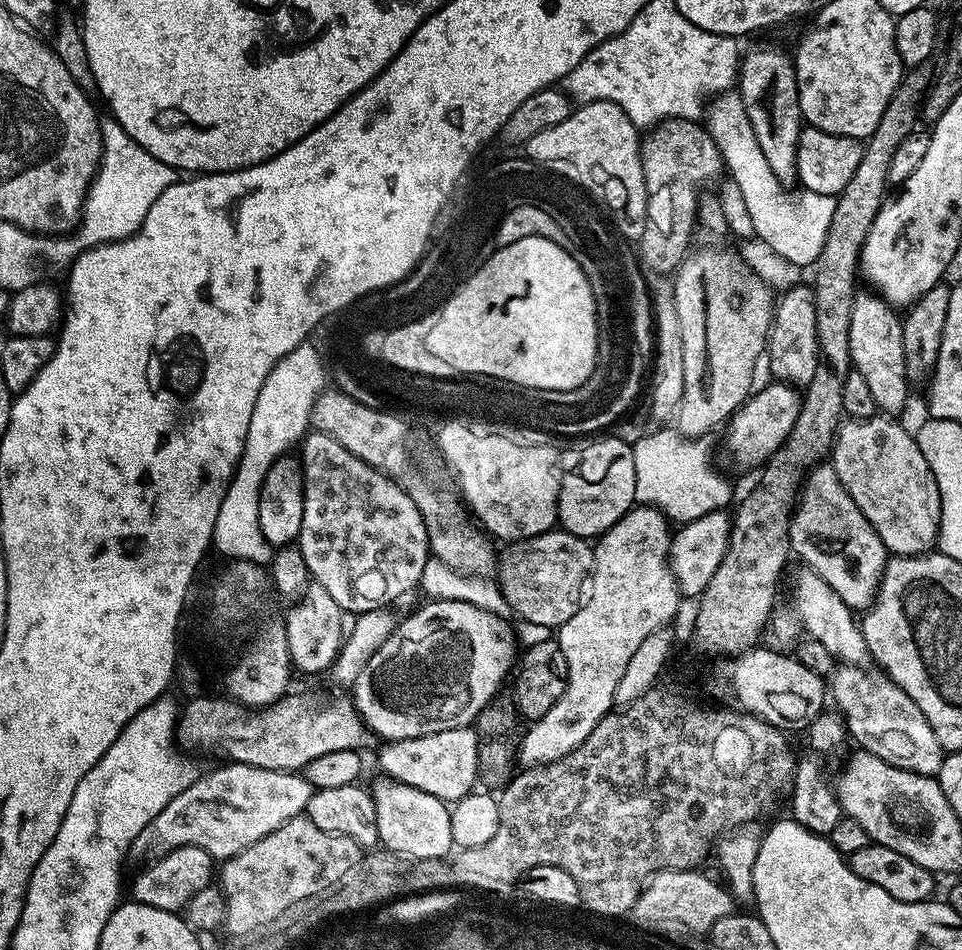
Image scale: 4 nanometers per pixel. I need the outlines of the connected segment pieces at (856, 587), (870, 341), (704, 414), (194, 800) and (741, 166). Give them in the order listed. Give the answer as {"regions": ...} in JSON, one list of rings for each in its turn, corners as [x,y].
{"regions":[[[[821,462],[805,475],[792,510],[788,543],[791,551],[800,555],[799,563],[814,570],[814,574],[818,574],[818,578],[822,578],[822,582],[826,582],[848,608],[871,608],[890,553],[882,538],[878,538],[874,526],[870,526],[862,510],[858,510],[854,498],[850,498],[846,486],[842,486],[831,463]]],[[[872,290],[867,291],[857,291],[854,298],[854,310],[850,310],[850,358],[855,372],[862,374],[862,378],[867,383],[877,409],[885,416],[896,418],[907,406],[908,391],[910,391],[906,378],[906,349],[902,347],[902,320],[899,315],[896,317],[897,309],[883,296]]],[[[728,246],[723,247],[701,247],[699,250],[693,251],[691,255],[685,259],[680,265],[674,276],[674,302],[678,306],[678,322],[682,322],[682,368],[686,370],[686,382],[684,383],[685,393],[694,394],[694,404],[685,403],[679,409],[678,421],[680,420],[680,428],[688,436],[704,436],[711,430],[715,424],[723,425],[725,421],[731,417],[732,413],[748,399],[753,391],[754,383],[752,379],[756,376],[756,363],[761,363],[762,357],[765,355],[768,347],[768,331],[772,329],[772,313],[774,311],[774,295],[768,289],[768,284],[756,272],[751,272],[744,265],[744,260],[736,252],[731,252]]],[[[235,762],[225,765],[213,772],[205,771],[193,784],[186,786],[186,790],[134,838],[131,851],[155,858],[182,846],[198,846],[223,862],[246,850],[246,846],[254,846],[258,838],[266,838],[266,834],[278,830],[278,826],[307,809],[314,789],[300,772],[266,770]]],[[[731,91],[721,92],[707,105],[706,114],[708,118],[712,117],[712,124],[707,129],[714,142],[720,146],[727,173],[738,182],[742,198],[746,198],[747,208],[754,212],[754,230],[759,239],[768,240],[769,246],[776,248],[778,255],[785,255],[784,260],[788,264],[804,264],[807,260],[809,263],[810,258],[822,250],[823,239],[808,233],[807,226],[800,221],[795,202],[788,200],[784,193],[787,192],[786,186],[778,182],[774,170],[768,168],[766,154],[762,154],[762,146],[758,146],[758,138],[747,115],[743,96]]]]}

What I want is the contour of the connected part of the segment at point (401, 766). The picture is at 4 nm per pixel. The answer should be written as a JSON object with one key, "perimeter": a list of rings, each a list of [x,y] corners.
{"perimeter":[[[470,726],[447,728],[418,738],[385,743],[378,754],[379,771],[392,780],[414,786],[424,793],[434,794],[447,804],[455,804],[475,789],[480,776],[477,766],[477,734]]]}

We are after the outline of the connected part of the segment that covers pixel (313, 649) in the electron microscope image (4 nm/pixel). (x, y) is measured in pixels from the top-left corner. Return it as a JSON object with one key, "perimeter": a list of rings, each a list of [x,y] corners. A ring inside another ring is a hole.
{"perimeter":[[[315,582],[309,583],[293,604],[296,605],[283,617],[288,659],[297,673],[327,673],[336,661],[340,645],[346,635],[346,613],[340,609],[338,602],[334,602],[331,594]]]}

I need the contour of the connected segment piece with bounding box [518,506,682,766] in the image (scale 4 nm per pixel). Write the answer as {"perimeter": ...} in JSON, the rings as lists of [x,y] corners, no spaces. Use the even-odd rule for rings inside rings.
{"perimeter":[[[633,506],[617,524],[610,526],[610,530],[606,530],[603,536],[595,541],[590,587],[579,610],[558,629],[558,643],[566,658],[568,685],[562,698],[558,698],[558,702],[554,702],[554,706],[550,706],[550,710],[546,710],[542,718],[531,721],[521,735],[518,749],[521,765],[549,764],[570,754],[570,750],[586,742],[586,734],[590,734],[590,730],[598,726],[600,719],[613,711],[618,682],[622,682],[622,674],[630,658],[634,658],[634,650],[638,650],[638,646],[642,646],[642,642],[650,638],[650,634],[661,631],[675,618],[682,597],[678,582],[668,564],[668,551],[673,538],[668,527],[670,521],[659,508]]]}

